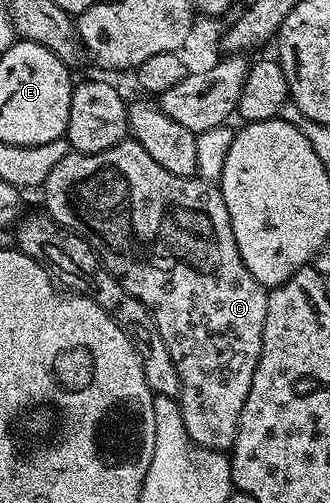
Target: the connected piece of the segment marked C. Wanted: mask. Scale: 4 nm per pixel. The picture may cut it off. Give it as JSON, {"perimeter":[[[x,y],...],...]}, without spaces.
{"perimeter":[[[128,137],[123,142],[115,144],[112,148],[98,153],[90,153],[73,150],[66,157],[62,157],[62,161],[58,161],[58,165],[54,165],[54,169],[50,169],[50,177],[46,177],[46,181],[42,184],[42,192],[44,191],[44,203],[47,214],[51,215],[55,223],[60,223],[66,229],[70,229],[75,235],[81,235],[88,244],[96,250],[100,257],[104,268],[110,272],[115,279],[120,282],[122,289],[126,289],[126,293],[130,293],[134,297],[138,297],[138,301],[142,301],[142,305],[148,307],[148,312],[154,317],[154,325],[158,325],[158,333],[162,333],[162,341],[166,341],[166,349],[170,349],[170,361],[174,361],[174,369],[178,369],[178,381],[180,382],[180,394],[178,402],[180,405],[180,416],[184,422],[184,428],[188,436],[198,444],[199,447],[205,447],[211,451],[227,452],[234,445],[236,440],[236,430],[238,429],[238,421],[242,417],[242,405],[246,405],[246,397],[250,393],[250,381],[254,381],[254,369],[258,369],[258,357],[262,353],[262,329],[266,325],[266,305],[268,304],[269,288],[264,287],[254,277],[254,273],[250,273],[250,269],[246,269],[246,265],[242,261],[242,253],[238,253],[238,241],[234,241],[234,229],[230,225],[230,213],[226,213],[226,201],[222,197],[219,186],[215,183],[205,183],[199,177],[187,179],[186,177],[178,177],[174,173],[166,173],[166,169],[162,169],[162,165],[158,165],[158,161],[154,161],[154,157],[150,157],[150,153],[146,153],[146,149],[142,149],[142,145],[138,145],[136,140]]]}

